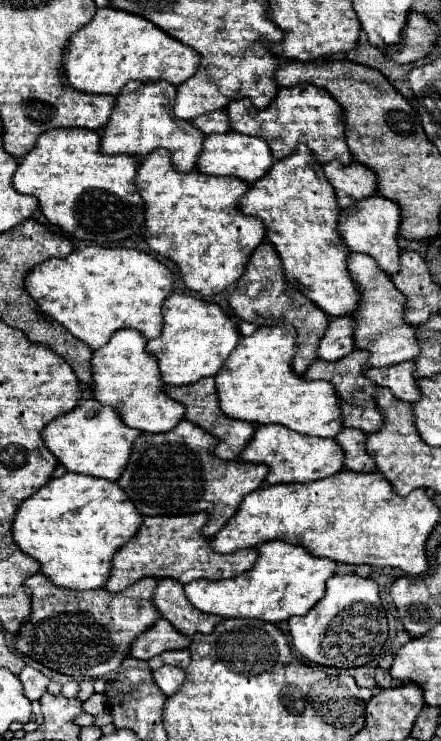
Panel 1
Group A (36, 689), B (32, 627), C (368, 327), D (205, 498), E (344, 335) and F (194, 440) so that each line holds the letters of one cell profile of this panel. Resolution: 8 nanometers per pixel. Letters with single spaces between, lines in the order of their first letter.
A
B
C
D F
E

